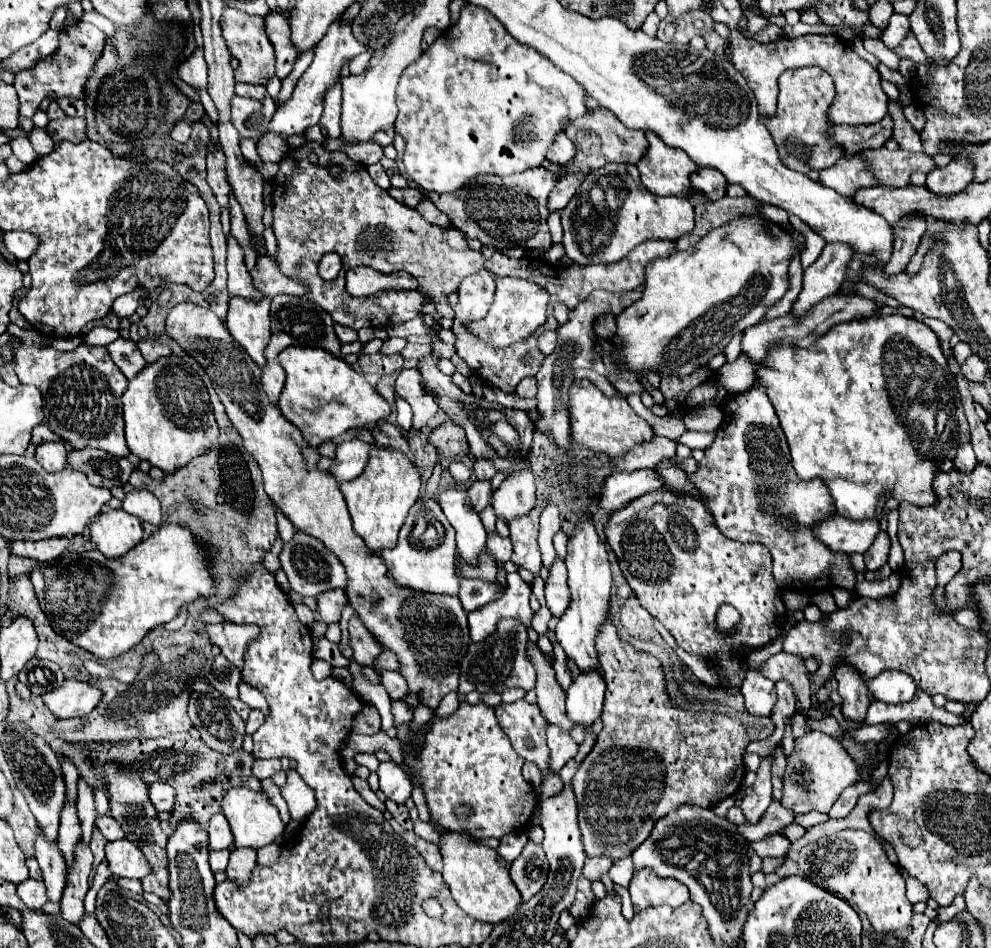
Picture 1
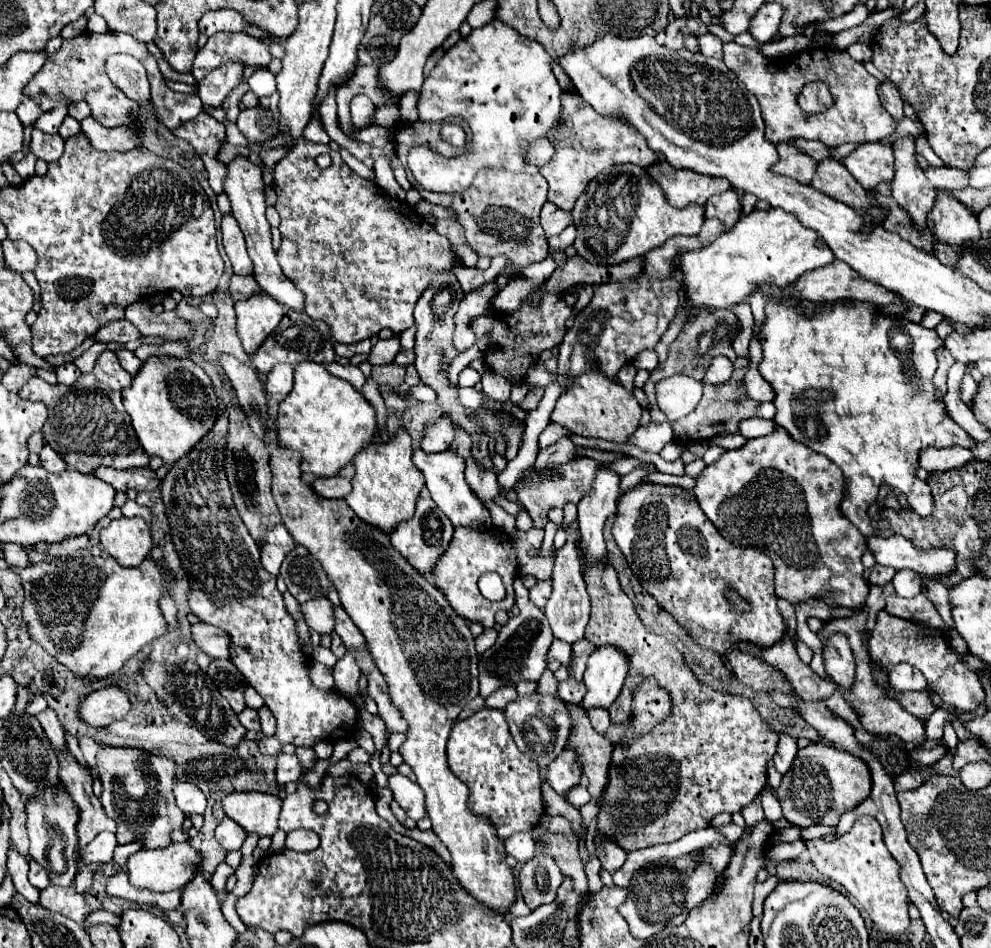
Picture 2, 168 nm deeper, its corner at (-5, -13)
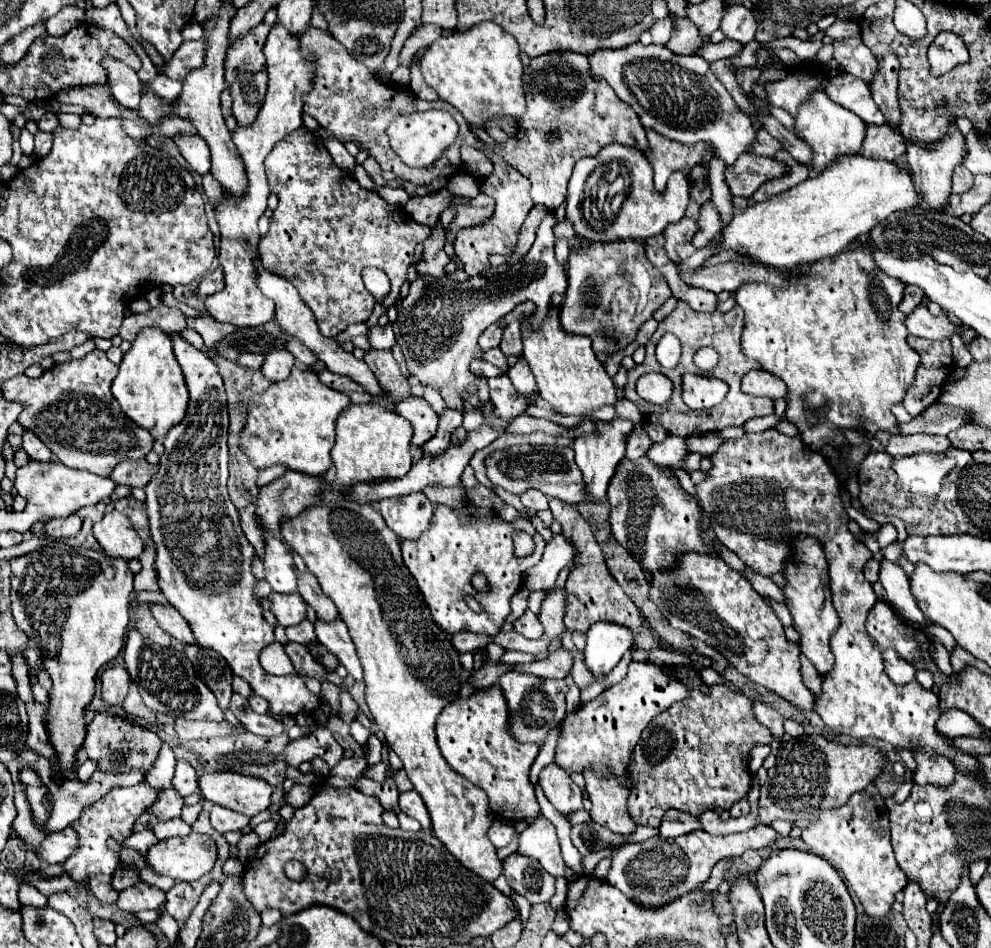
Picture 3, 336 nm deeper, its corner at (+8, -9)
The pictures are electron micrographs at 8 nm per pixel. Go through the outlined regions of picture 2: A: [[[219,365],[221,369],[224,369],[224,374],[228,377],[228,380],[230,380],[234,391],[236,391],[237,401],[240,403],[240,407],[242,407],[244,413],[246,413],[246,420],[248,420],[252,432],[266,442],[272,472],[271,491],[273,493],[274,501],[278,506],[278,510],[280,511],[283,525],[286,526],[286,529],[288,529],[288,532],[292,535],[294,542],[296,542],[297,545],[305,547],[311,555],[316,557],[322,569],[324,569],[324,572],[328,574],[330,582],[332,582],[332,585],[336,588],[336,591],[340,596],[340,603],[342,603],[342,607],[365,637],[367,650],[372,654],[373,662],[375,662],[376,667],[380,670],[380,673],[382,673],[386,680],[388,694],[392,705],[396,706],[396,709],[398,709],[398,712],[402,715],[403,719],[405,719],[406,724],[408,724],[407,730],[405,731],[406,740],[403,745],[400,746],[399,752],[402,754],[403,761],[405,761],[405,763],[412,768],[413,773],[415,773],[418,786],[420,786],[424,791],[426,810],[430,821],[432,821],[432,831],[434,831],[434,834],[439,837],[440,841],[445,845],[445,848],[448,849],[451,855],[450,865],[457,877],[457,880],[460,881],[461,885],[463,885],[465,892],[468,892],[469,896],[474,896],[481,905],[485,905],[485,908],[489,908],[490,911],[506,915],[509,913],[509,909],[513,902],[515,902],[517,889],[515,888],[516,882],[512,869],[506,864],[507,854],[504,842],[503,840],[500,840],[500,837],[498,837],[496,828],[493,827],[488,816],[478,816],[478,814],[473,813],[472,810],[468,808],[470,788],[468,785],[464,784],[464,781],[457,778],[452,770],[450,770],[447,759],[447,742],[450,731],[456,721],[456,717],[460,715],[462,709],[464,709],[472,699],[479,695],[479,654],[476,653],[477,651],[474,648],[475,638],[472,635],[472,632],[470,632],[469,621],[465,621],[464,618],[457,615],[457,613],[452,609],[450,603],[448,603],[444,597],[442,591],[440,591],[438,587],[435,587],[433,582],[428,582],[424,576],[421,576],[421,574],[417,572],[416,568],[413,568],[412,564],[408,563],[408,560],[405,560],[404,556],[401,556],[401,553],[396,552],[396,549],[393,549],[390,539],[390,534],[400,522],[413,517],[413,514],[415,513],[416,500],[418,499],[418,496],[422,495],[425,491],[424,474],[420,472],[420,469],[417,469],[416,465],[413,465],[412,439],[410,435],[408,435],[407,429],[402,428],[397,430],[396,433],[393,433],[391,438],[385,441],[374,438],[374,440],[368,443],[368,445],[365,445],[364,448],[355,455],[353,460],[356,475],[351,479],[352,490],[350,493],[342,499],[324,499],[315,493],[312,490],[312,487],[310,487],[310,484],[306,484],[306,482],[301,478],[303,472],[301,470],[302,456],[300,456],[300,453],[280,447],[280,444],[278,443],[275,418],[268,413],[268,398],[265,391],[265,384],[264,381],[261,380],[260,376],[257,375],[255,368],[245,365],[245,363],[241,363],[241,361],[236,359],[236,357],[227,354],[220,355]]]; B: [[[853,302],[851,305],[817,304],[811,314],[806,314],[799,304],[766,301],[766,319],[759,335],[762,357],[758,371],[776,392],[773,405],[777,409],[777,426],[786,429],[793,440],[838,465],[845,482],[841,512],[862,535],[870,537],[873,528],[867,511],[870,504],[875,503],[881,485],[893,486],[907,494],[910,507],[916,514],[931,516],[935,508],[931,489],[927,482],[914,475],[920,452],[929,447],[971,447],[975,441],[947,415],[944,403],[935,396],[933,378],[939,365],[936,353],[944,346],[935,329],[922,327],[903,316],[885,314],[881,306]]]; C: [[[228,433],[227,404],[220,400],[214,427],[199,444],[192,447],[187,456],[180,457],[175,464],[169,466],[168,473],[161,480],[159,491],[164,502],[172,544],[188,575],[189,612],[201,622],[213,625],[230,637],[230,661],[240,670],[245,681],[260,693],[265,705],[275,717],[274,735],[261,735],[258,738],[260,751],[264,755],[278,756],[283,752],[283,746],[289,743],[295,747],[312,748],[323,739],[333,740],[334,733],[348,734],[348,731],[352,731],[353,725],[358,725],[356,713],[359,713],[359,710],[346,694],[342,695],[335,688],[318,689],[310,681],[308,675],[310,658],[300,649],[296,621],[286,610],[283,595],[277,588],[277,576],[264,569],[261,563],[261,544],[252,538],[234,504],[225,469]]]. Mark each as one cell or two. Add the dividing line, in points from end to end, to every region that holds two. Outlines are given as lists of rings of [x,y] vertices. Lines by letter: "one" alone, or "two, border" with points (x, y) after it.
A: two, border (345, 498), (344, 500), (348, 506), (361, 520), (389, 534)
B: one
C: one

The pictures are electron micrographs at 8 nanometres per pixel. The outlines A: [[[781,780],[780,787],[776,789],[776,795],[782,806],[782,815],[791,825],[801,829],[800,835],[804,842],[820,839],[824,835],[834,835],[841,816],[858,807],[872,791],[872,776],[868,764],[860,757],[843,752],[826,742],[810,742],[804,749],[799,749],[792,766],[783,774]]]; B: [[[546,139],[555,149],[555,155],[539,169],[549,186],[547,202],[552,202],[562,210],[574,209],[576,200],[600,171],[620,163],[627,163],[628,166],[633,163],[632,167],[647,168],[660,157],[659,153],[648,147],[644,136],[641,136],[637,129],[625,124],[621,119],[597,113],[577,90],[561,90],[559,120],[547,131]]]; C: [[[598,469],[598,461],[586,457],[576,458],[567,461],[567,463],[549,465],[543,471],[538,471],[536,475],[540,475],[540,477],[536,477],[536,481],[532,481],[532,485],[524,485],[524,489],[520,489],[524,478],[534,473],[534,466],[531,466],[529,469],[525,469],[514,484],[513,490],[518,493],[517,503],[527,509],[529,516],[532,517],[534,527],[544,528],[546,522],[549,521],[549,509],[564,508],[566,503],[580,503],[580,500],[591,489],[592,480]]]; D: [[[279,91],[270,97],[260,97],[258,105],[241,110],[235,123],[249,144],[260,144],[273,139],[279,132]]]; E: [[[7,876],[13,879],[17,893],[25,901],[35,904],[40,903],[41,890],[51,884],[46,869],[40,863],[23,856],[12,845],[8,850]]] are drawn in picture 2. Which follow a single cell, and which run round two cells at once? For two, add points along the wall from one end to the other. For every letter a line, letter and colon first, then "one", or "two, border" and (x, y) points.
A: two, border (835, 827), (828, 824), (810, 824), (800, 828)
B: one
C: one
D: one
E: two, border (30, 859), (28, 861), (28, 879), (37, 888), (41, 889)

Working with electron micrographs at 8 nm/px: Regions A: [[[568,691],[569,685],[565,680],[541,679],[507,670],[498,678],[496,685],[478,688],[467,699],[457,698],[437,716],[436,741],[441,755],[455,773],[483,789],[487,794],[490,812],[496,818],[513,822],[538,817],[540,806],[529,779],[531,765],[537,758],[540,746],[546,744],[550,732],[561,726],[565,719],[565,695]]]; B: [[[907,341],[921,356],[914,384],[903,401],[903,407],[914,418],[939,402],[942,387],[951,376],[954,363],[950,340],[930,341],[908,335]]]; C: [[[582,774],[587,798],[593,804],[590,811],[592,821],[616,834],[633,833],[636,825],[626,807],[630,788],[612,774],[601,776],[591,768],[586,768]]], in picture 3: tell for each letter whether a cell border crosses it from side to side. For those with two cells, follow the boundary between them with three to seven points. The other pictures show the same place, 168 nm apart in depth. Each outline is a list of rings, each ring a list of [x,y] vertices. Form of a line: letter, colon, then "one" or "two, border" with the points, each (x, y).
A: two, border (496, 684), (506, 703), (506, 728), (508, 734), (520, 743), (535, 743), (539, 746)
B: one
C: one

